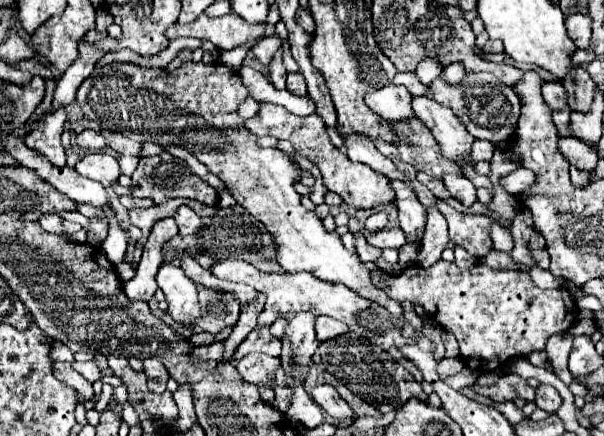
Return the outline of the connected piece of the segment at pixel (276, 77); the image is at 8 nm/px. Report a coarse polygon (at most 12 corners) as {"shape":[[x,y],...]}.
{"shape":[[289,42],[275,52],[269,64],[271,82],[277,90],[285,88],[287,70],[281,54],[289,50]]}

